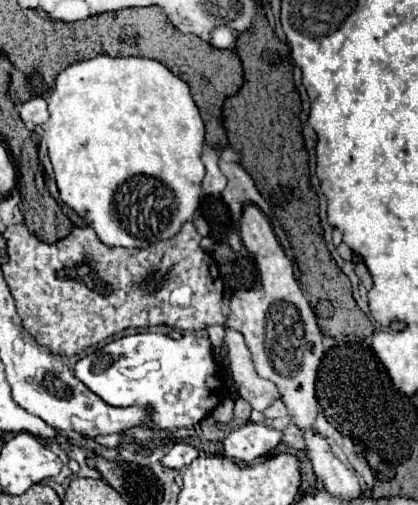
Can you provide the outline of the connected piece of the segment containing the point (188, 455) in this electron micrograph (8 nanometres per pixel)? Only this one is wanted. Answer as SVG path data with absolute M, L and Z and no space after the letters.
M175 443L169 453L165 453L159 463L161 467L167 467L167 469L181 469L185 465L189 465L195 457L197 457L197 449L193 445L187 445L187 443Z

